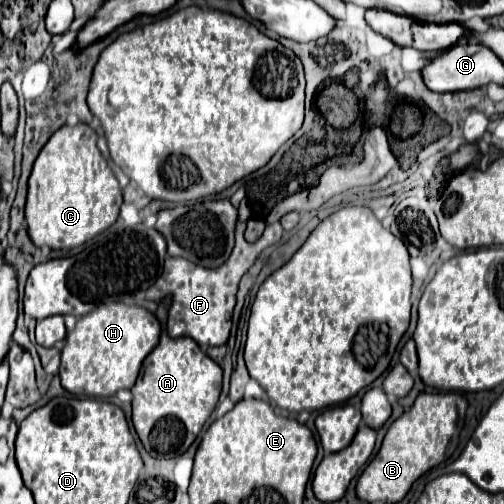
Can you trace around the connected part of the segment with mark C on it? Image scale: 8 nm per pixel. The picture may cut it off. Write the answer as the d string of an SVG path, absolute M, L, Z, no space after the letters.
M87 124L63 126L39 152L29 176L25 204L31 240L49 248L75 248L107 230L119 216L121 188L97 148L97 134Z

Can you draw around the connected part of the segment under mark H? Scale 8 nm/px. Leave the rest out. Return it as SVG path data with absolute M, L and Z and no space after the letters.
M124 298L121 302L105 302L103 308L95 308L95 312L77 320L75 328L67 332L65 346L61 350L61 386L77 396L91 396L91 398L109 398L121 388L131 388L139 374L141 362L145 356L157 346L161 334L161 326L157 318L139 306L125 306Z

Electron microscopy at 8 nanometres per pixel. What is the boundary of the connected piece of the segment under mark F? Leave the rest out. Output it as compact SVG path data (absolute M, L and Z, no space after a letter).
M237 222L235 226L235 246L231 256L221 264L219 268L203 268L197 266L195 262L189 262L185 258L167 258L165 260L165 270L159 276L159 280L147 290L147 298L153 302L161 302L163 298L171 298L171 306L167 312L167 332L171 338L177 336L189 336L193 338L201 348L209 346L221 346L227 342L231 330L231 316L233 316L233 306L235 306L235 294L237 294L237 284L241 276L253 266L255 258L271 244L279 242L283 236L283 228L279 222L271 224L265 228L263 236L249 244L243 238L245 224Z

